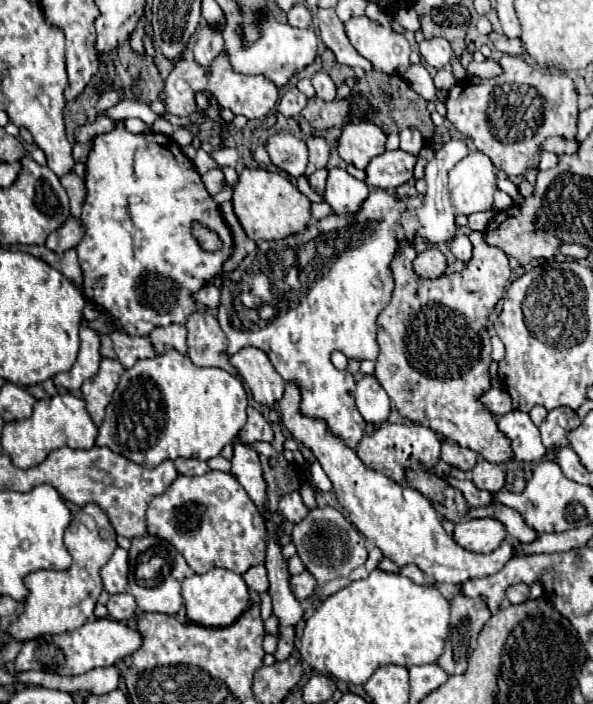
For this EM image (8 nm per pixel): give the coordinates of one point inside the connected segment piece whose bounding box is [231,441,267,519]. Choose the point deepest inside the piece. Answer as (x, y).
(246, 467)

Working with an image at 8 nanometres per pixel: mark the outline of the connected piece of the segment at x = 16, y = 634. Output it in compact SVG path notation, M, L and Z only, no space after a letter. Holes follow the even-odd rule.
M85 505L79 511L79 515L73 517L71 525L65 529L65 547L73 557L73 565L69 569L35 571L23 579L25 587L29 589L29 595L23 601L23 613L19 613L17 619L7 629L9 637L17 639L19 643L33 641L41 635L59 635L59 633L73 631L73 629L81 627L93 615L99 593L103 591L99 569L103 567L103 563L109 561L109 555L113 555L113 551L117 547L115 531L113 531L107 515L97 505ZM83 515L89 515L97 523L97 529L107 529L109 537L103 539L97 529L89 531L81 521Z

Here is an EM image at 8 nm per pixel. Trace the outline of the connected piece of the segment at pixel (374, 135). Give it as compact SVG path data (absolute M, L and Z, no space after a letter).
M371 121L349 123L337 143L339 157L357 169L367 169L373 157L385 153L387 135Z

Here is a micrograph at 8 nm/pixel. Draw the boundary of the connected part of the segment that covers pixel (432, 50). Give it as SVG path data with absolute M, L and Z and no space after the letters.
M423 39L419 43L419 51L425 63L435 69L443 69L453 57L453 49L445 39Z

